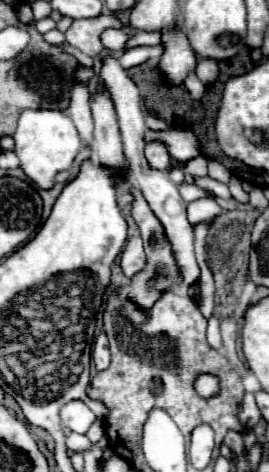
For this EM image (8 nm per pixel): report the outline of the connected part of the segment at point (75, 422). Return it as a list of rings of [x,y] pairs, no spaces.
[[[71,400],[61,408],[61,422],[71,428],[73,432],[85,434],[89,426],[95,422],[95,414],[89,410],[89,406],[81,400]]]

